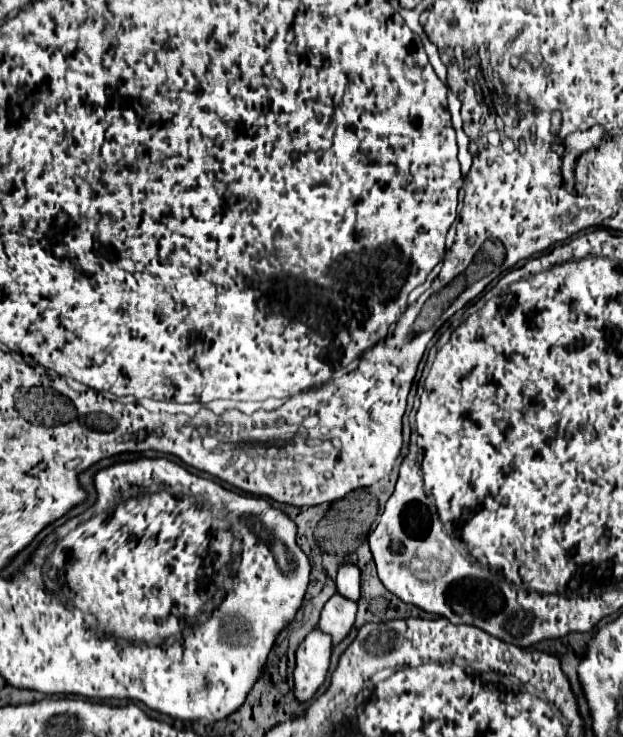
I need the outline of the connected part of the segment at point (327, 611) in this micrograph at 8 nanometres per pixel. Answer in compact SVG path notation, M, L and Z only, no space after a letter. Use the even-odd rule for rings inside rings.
M337 592L323 606L319 628L323 632L331 634L333 636L333 644L337 644L349 634L349 630L351 630L351 626L355 622L355 612L357 612L357 602L355 600L345 600Z

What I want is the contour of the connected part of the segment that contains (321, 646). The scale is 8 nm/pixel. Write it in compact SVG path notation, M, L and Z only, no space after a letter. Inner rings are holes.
M313 628L305 640L299 644L297 652L297 668L295 668L295 696L305 702L311 700L315 690L323 684L329 658L331 658L331 640L323 636L319 628Z

